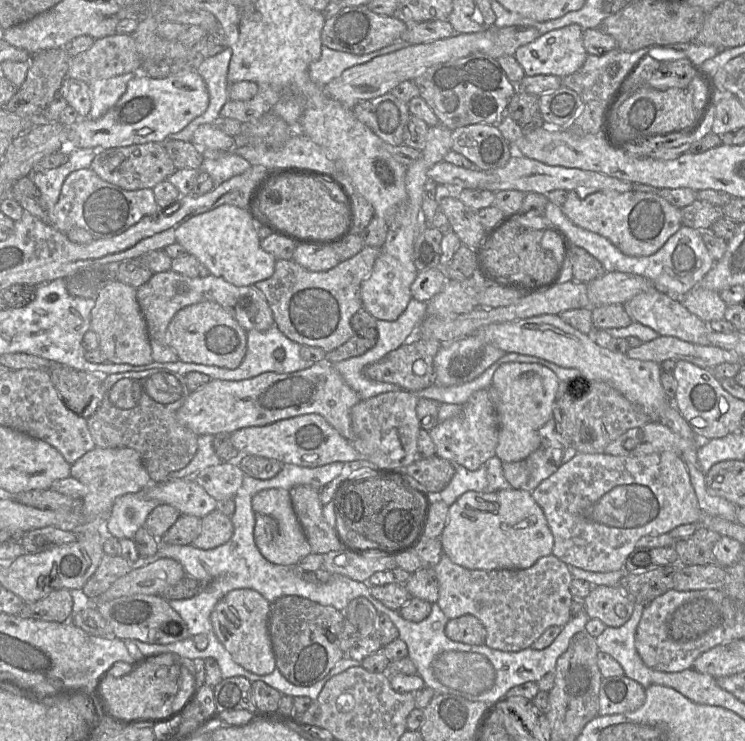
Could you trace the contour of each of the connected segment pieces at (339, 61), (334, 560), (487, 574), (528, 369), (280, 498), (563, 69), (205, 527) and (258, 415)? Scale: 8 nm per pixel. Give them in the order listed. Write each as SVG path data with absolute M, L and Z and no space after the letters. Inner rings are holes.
M399 39L387 47L364 55L336 51L322 45L321 57L309 66L309 76L314 83L324 86L339 77L348 68L366 63L375 57L390 54L409 45L409 42Z
M341 549L323 554L322 569L332 575L343 575L357 582L366 582L376 572L397 568L396 557L367 559Z
M443 553L434 567L439 587L438 605L448 619L471 614L485 626L485 644L516 652L530 647L550 626L565 626L572 618L570 606L573 579L568 565L553 554L522 570L470 570L453 563Z
M507 362L495 371L489 389L499 422L496 456L505 462L527 458L540 446L540 428L553 416L559 378L536 363Z
M281 488L261 490L253 496L251 505L255 517L254 542L267 561L276 565L295 566L302 558L312 553L287 490Z
M578 24L548 31L536 40L519 47L513 56L526 76L554 75L562 79L579 70L587 58L588 53L583 45L583 31Z
M216 509L201 518L200 533L192 545L198 549L209 550L225 544L232 535L231 518Z
M321 361L309 368L288 374L265 372L240 380L212 380L189 394L177 411L178 422L196 435L233 433L248 427L266 426L305 414L319 414L349 442L354 440L350 413L360 402L333 364Z

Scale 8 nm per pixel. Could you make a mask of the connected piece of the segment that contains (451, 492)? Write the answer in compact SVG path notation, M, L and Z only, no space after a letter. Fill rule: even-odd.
M485 464L475 471L470 471L462 465L455 465L455 474L447 487L438 495L432 495L434 500L440 499L450 506L467 491L485 492L487 486Z

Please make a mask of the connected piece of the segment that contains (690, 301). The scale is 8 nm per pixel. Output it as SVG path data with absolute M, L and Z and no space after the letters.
M696 285L679 299L685 308L706 324L711 321L725 319L727 304L720 298L719 293L715 291Z

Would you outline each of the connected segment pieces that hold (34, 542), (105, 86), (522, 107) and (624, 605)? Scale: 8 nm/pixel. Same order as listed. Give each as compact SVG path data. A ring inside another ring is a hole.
M48 526L24 533L20 545L26 553L39 553L75 541L76 533Z
M128 73L88 83L92 100L89 117L98 119L113 107L125 93L128 82L134 75L136 73Z
M516 91L511 97L505 115L511 117L524 134L543 127L545 124L539 108L538 96L522 91Z
M593 586L584 598L584 609L590 619L599 619L608 627L621 627L631 617L635 602L617 586Z

